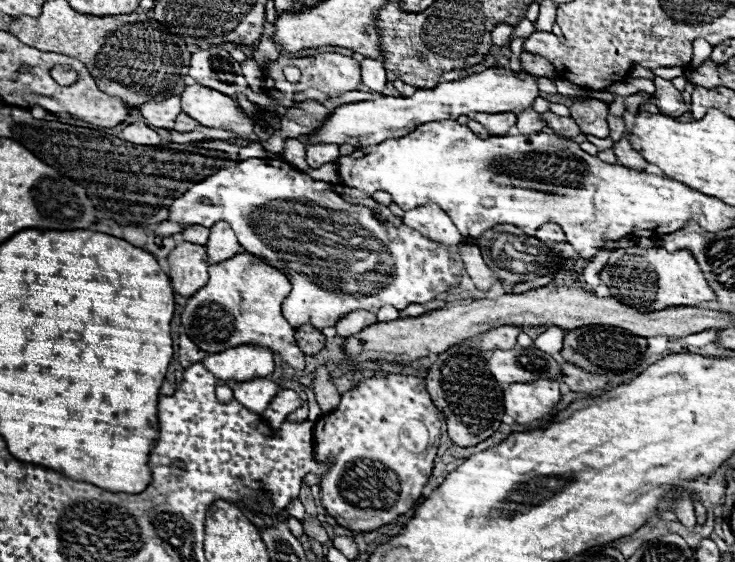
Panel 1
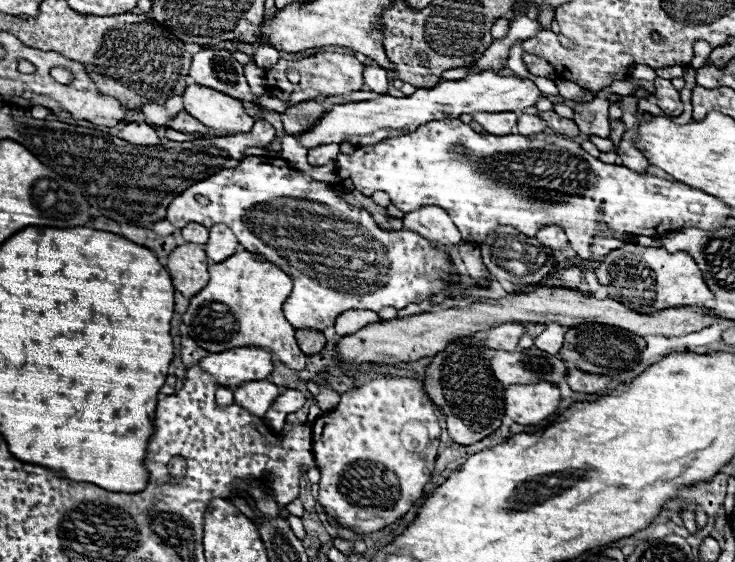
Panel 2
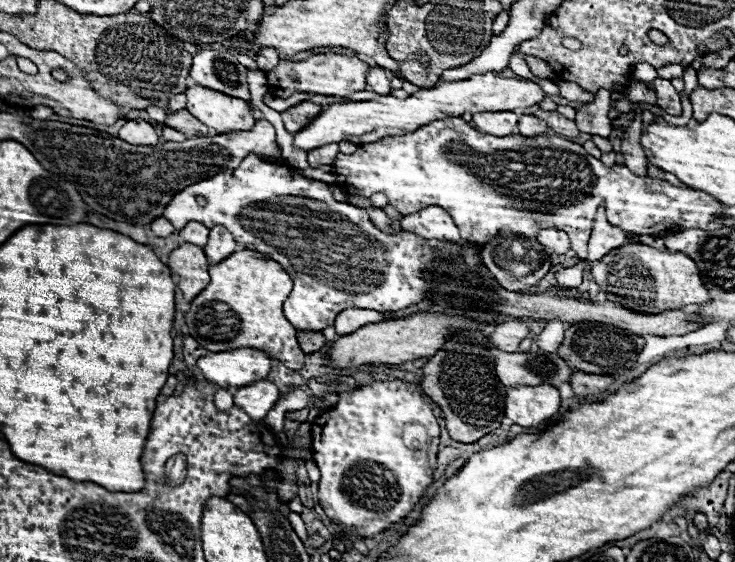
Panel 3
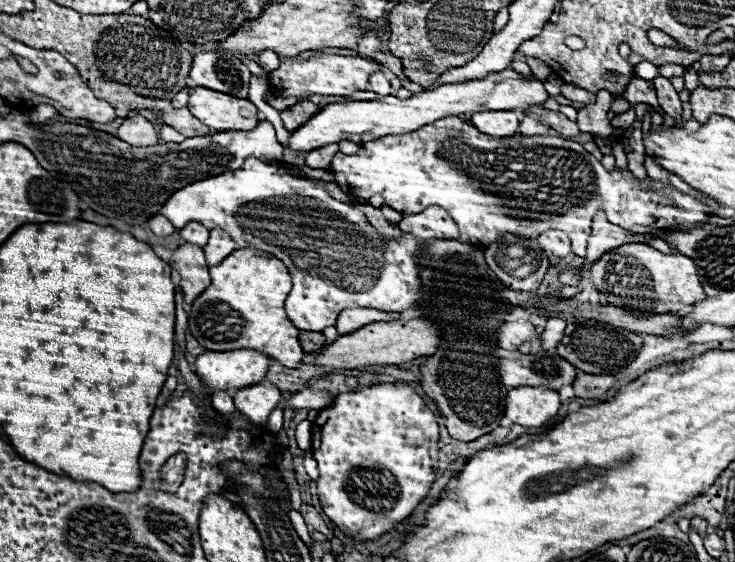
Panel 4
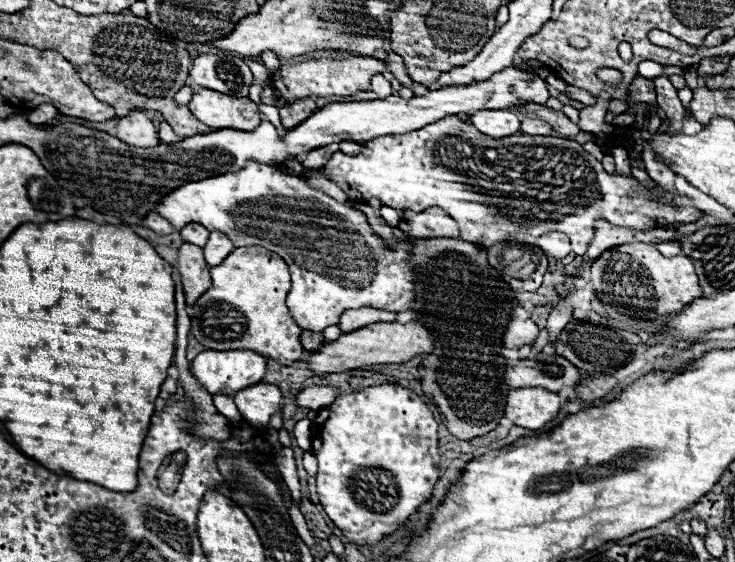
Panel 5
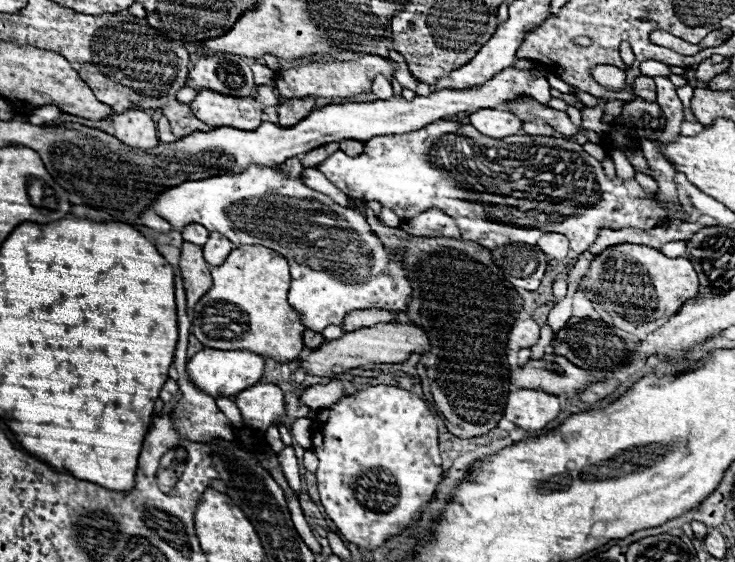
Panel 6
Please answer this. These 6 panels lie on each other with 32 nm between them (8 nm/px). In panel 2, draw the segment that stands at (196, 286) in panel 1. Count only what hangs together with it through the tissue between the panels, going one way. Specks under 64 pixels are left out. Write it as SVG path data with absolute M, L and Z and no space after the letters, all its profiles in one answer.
M184 242L168 256L168 270L174 280L174 288L190 300L208 284L208 258L204 246Z

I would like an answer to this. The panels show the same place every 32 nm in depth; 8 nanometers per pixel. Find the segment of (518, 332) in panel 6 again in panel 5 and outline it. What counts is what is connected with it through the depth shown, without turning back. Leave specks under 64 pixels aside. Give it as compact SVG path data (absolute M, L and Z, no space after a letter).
M510 320L502 332L504 348L520 348L532 344L538 336L538 326L532 320Z

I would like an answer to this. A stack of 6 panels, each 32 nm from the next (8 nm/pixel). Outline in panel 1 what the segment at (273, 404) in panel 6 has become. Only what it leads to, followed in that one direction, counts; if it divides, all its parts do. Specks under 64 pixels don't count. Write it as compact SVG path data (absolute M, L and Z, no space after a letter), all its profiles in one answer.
M268 378L248 380L248 384L234 384L234 398L248 410L262 414L278 390L280 386Z

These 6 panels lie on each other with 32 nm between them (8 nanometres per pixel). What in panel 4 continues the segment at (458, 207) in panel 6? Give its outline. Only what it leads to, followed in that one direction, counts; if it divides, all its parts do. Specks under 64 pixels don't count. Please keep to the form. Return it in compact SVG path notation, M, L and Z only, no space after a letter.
M458 116L402 136L366 142L352 156L338 152L332 162L330 172L346 194L366 200L382 194L386 204L400 214L442 206L456 220L460 240L478 246L496 242L504 232L536 240L540 232L560 228L570 236L574 254L586 258L586 242L598 210L606 212L608 222L636 234L676 226L704 228L714 212L674 186L652 178L640 180L630 170L606 170L578 142L560 136L484 136Z

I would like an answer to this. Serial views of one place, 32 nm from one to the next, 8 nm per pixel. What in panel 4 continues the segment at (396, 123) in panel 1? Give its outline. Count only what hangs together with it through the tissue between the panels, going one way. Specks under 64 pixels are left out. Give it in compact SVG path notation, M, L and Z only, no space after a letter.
M506 68L502 72L488 74L486 78L474 78L470 82L460 82L460 84L442 84L438 88L418 92L406 100L400 100L396 96L384 96L380 100L366 100L366 102L336 102L322 108L304 126L292 132L290 150L310 152L314 148L340 140L364 144L388 134L396 136L414 132L416 128L432 124L444 116L460 116L486 110L518 110L518 108L524 110L534 104L543 104L548 97L541 80L524 78L514 70Z

